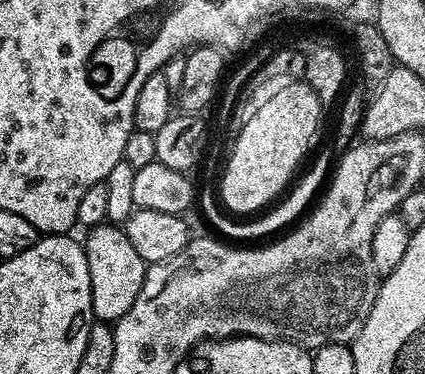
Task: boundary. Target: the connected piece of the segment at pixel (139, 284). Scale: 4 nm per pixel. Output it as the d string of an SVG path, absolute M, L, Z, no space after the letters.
M99 222L89 229L84 239L88 274L92 282L92 306L95 317L102 322L116 322L136 302L136 294L144 286L147 263L136 252L125 227L114 222Z

